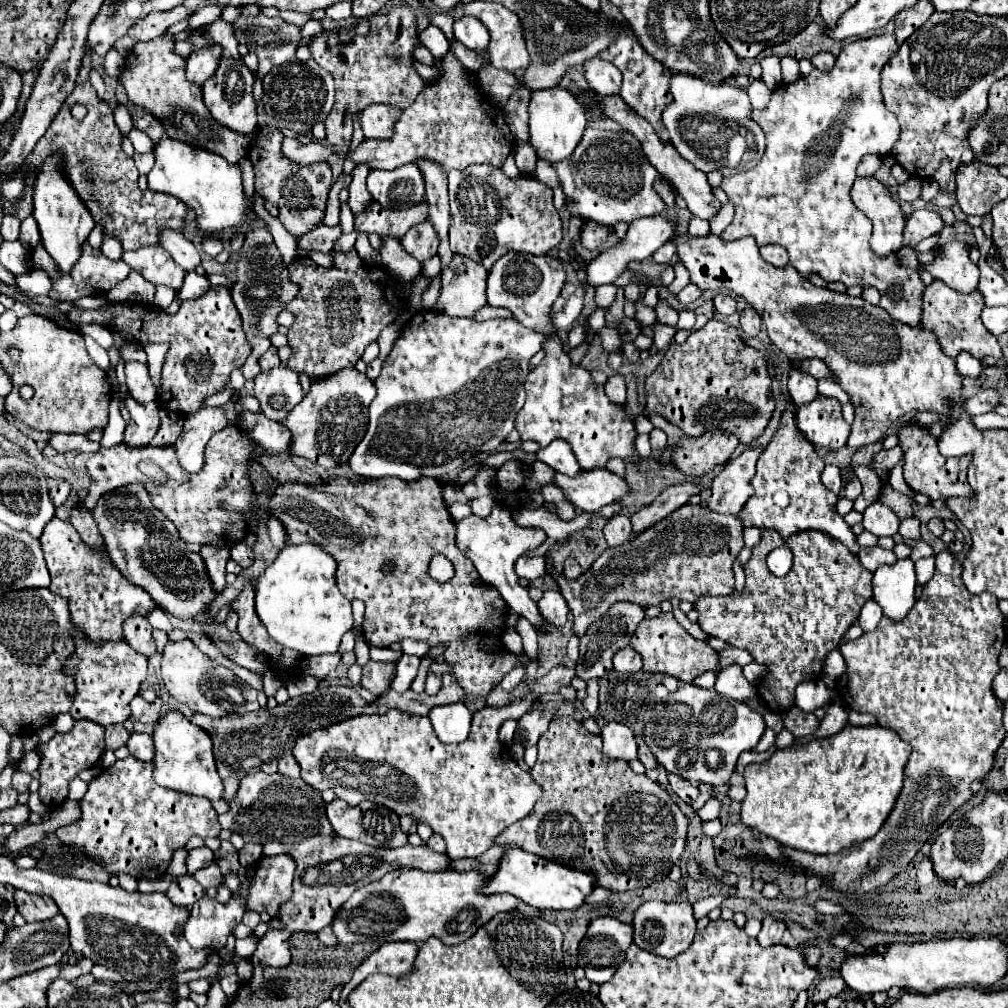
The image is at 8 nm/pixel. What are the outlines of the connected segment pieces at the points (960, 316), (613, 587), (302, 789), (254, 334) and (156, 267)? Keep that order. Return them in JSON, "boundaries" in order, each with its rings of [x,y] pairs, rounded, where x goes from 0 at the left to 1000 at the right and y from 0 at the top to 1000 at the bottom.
{"boundaries":[[[[928,277],[920,287],[918,287],[918,299],[916,299],[916,316],[914,316],[914,324],[922,326],[928,330],[928,334],[932,336],[934,348],[943,354],[949,356],[951,350],[961,350],[967,356],[975,356],[979,352],[983,354],[991,354],[993,352],[993,344],[989,340],[989,334],[985,334],[975,318],[973,318],[973,309],[977,305],[975,293],[971,287],[963,289],[963,291],[953,291],[943,287],[941,283],[938,283],[936,279]]],[[[682,499],[630,531],[628,537],[598,547],[586,564],[572,574],[551,570],[547,559],[543,559],[543,566],[551,572],[557,590],[570,612],[570,630],[576,632],[580,622],[600,610],[610,596],[628,596],[636,602],[644,602],[666,592],[688,598],[699,590],[719,592],[727,588],[729,574],[725,561],[739,541],[737,525],[737,517],[729,511],[715,511],[703,503]]],[[[253,767],[239,773],[237,787],[229,795],[227,805],[217,809],[221,822],[237,826],[245,836],[267,834],[299,834],[311,828],[330,828],[330,820],[322,809],[322,797],[314,783],[301,773],[287,773],[277,767]]],[[[251,225],[245,235],[243,241],[239,245],[239,255],[235,259],[235,281],[229,287],[231,299],[235,303],[235,307],[239,309],[239,316],[241,316],[241,326],[247,334],[247,340],[251,344],[251,350],[247,352],[247,356],[243,358],[243,362],[239,364],[239,368],[243,370],[243,376],[251,376],[259,366],[257,366],[257,354],[267,346],[267,334],[265,330],[275,330],[275,320],[273,314],[279,307],[279,303],[287,301],[295,289],[293,283],[287,279],[287,269],[285,265],[279,261],[277,249],[271,241],[271,235],[267,233],[265,227],[261,225]]],[[[160,243],[122,249],[120,257],[152,283],[166,283],[172,287],[182,283],[184,269],[170,257],[168,251],[164,251],[164,247],[160,247]]]]}

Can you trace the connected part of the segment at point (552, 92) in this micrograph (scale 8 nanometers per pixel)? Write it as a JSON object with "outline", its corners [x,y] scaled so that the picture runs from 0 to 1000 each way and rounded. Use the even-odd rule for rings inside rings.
{"outline":[[[553,84],[549,88],[529,90],[525,102],[525,142],[535,158],[545,160],[547,164],[563,158],[574,144],[580,124],[582,124],[580,106],[561,86]]]}

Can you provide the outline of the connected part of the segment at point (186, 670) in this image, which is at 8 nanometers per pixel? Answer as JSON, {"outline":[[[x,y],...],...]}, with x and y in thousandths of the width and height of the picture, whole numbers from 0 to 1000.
{"outline":[[[168,636],[162,644],[160,672],[170,691],[184,697],[193,707],[203,707],[207,711],[237,711],[247,705],[255,705],[255,686],[243,676],[235,674],[229,664],[217,660],[199,648],[189,636]]]}

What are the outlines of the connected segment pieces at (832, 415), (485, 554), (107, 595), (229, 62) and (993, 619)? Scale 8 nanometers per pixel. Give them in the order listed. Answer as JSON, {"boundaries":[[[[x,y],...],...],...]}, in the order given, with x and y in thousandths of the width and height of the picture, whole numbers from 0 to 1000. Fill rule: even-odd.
{"boundaries":[[[[816,392],[791,406],[791,424],[803,439],[820,445],[838,443],[844,426],[834,412],[834,400]]],[[[491,501],[489,507],[485,509],[485,513],[465,511],[453,519],[453,543],[469,557],[475,572],[483,580],[489,580],[493,586],[497,586],[497,592],[501,594],[501,598],[517,612],[523,612],[527,616],[527,620],[531,620],[531,622],[539,620],[541,616],[533,604],[533,598],[525,594],[523,584],[519,584],[515,580],[515,576],[513,576],[515,572],[511,568],[509,561],[523,547],[529,547],[535,541],[539,541],[541,535],[543,535],[541,527],[531,525],[531,523],[513,521],[501,501]]],[[[57,513],[45,521],[43,531],[39,533],[41,545],[45,549],[47,564],[51,568],[51,586],[63,594],[68,596],[70,614],[76,622],[84,626],[88,634],[94,638],[104,636],[122,636],[120,620],[124,612],[130,608],[138,608],[140,612],[146,612],[150,604],[154,604],[152,594],[140,586],[136,580],[120,572],[116,568],[116,563],[108,559],[108,553],[104,547],[92,547],[88,545],[74,523],[70,519],[64,519]]],[[[219,59],[219,64],[215,66],[213,76],[209,76],[207,80],[201,82],[201,98],[203,104],[207,108],[207,112],[211,114],[213,120],[217,120],[217,124],[239,132],[239,134],[249,134],[255,128],[255,112],[253,112],[253,98],[249,92],[249,84],[251,84],[251,70],[241,64],[239,61],[231,61],[231,59]]],[[[934,547],[928,555],[928,570],[916,580],[914,594],[906,600],[900,612],[896,612],[896,616],[884,616],[876,612],[868,626],[856,628],[846,636],[836,636],[832,642],[840,656],[840,668],[830,678],[836,697],[846,705],[868,709],[874,721],[886,723],[904,737],[904,749],[898,757],[896,783],[878,818],[868,830],[852,836],[852,840],[848,838],[828,848],[807,848],[775,840],[775,852],[763,852],[761,848],[745,846],[739,840],[729,840],[723,844],[725,850],[771,856],[785,862],[787,866],[809,868],[832,886],[860,888],[876,880],[880,874],[884,874],[884,870],[892,868],[906,854],[920,832],[930,826],[930,822],[945,809],[945,805],[965,793],[963,779],[973,775],[985,763],[987,747],[997,733],[995,697],[983,684],[983,678],[993,664],[989,658],[991,646],[999,636],[997,612],[989,602],[989,592],[983,588],[963,590],[953,580],[953,559],[945,549]]]]}

